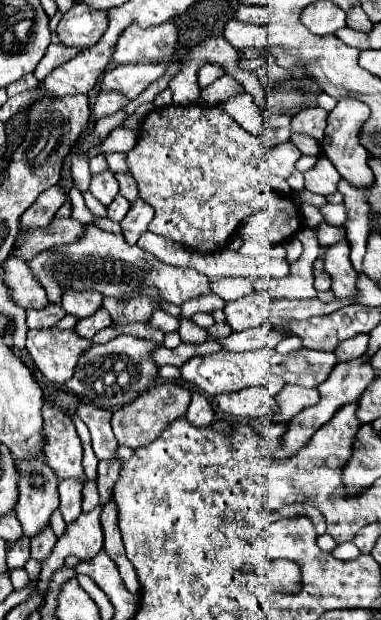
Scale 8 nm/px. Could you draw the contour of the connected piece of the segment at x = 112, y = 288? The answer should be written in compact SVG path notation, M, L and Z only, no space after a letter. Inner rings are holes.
M85 225L85 233L79 241L71 245L61 245L55 249L45 249L37 257L29 259L27 265L35 275L35 279L45 289L51 289L53 285L55 289L59 289L59 295L65 289L77 289L77 291L89 289L107 297L121 299L123 295L153 287L157 289L157 293L161 293L161 299L181 305L203 293L211 293L209 281L203 273L189 267L167 265L159 261L155 255L139 249L137 245L129 245L123 235L107 233L95 225ZM81 267L85 269L83 275L79 273Z

